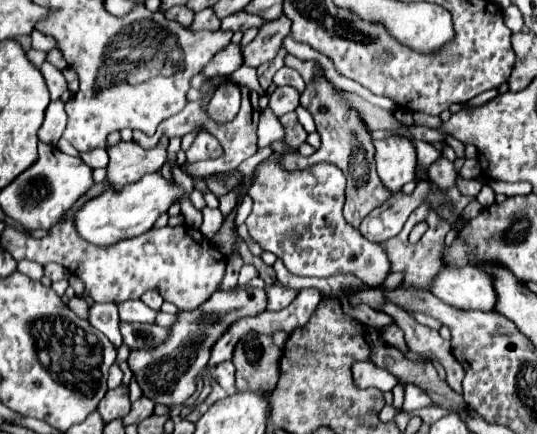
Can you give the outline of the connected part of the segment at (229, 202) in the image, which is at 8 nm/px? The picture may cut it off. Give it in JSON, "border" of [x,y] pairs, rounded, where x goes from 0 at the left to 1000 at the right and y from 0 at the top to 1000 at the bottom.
{"border":[[[434,433],[430,442],[408,456],[408,465],[410,465],[408,482],[412,484],[417,505],[434,486],[434,479],[438,479],[439,475],[438,472],[438,465],[441,461],[439,445],[441,440],[438,438],[438,433]]]}

